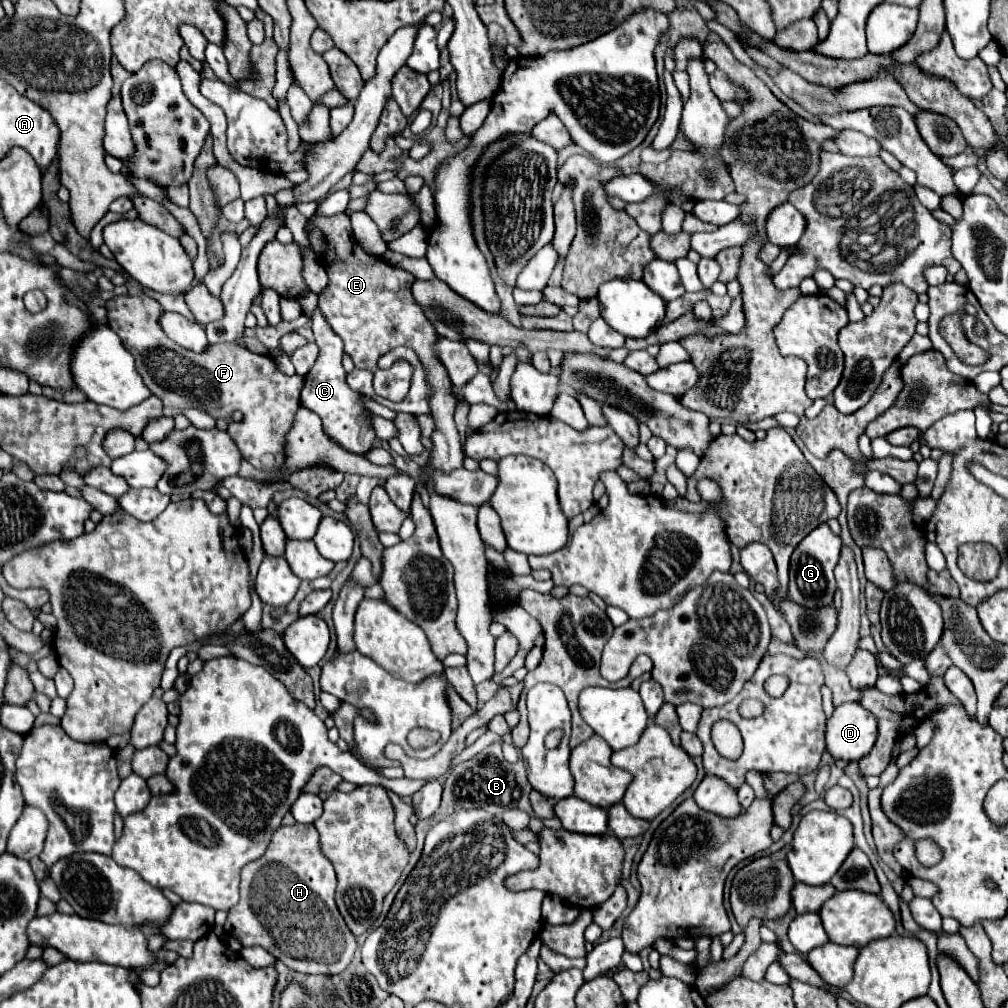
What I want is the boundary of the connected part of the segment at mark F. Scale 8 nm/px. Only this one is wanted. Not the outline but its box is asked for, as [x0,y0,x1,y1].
[106,295,304,471]

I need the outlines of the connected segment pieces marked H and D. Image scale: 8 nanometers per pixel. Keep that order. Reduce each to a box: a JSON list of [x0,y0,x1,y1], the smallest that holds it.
[[224,825,356,975],[826,703,876,761]]

